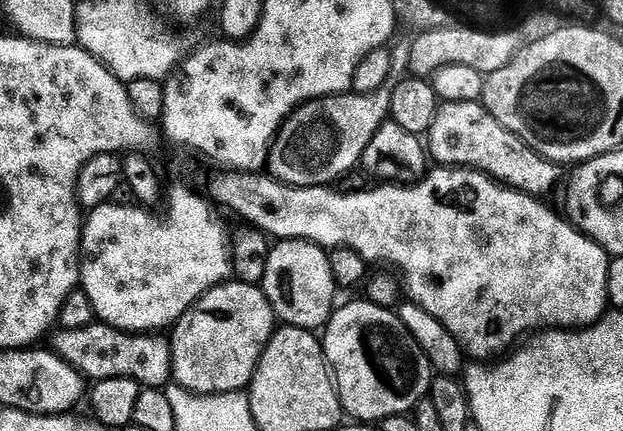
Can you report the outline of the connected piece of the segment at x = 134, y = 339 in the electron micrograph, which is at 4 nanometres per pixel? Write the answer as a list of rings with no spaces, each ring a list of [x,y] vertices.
[[[95,324],[81,330],[55,331],[54,353],[79,370],[88,380],[129,378],[144,388],[164,388],[172,378],[172,344],[156,332],[129,332]]]

